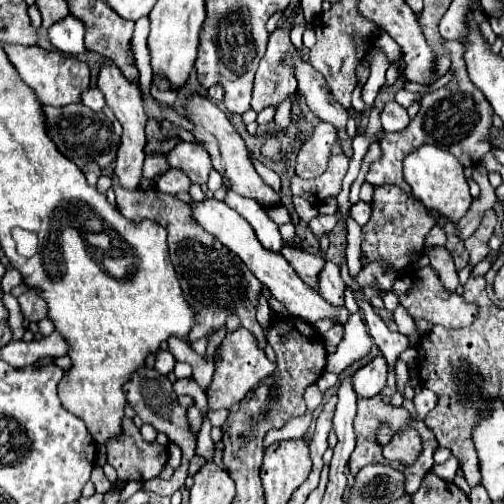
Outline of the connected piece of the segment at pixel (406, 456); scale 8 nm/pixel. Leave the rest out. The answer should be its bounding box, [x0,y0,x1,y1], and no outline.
[383,425,421,465]

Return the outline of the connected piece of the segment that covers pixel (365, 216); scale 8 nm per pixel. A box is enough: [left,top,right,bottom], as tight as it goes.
[351,201,371,227]

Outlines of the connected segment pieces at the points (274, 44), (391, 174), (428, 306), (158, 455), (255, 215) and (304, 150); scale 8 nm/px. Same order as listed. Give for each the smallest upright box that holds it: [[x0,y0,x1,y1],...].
[[251,29,301,113],[367,41,493,189],[393,267,477,329],[107,417,167,483],[223,189,283,253],[295,123,337,179]]

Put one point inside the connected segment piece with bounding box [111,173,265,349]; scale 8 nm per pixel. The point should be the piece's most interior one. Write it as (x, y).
(216, 282)

